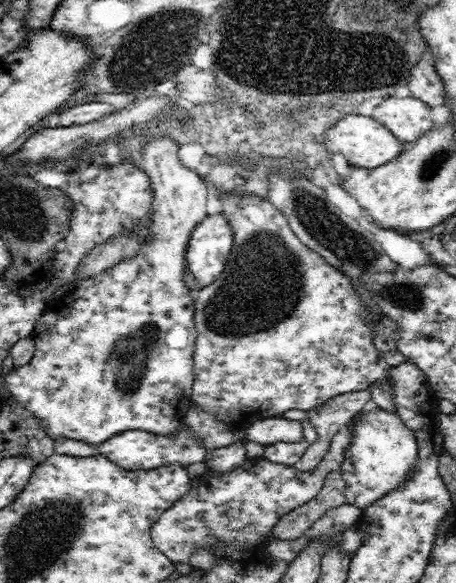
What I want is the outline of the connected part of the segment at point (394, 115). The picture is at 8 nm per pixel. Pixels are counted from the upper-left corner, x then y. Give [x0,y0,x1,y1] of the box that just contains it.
[372,95,434,143]

